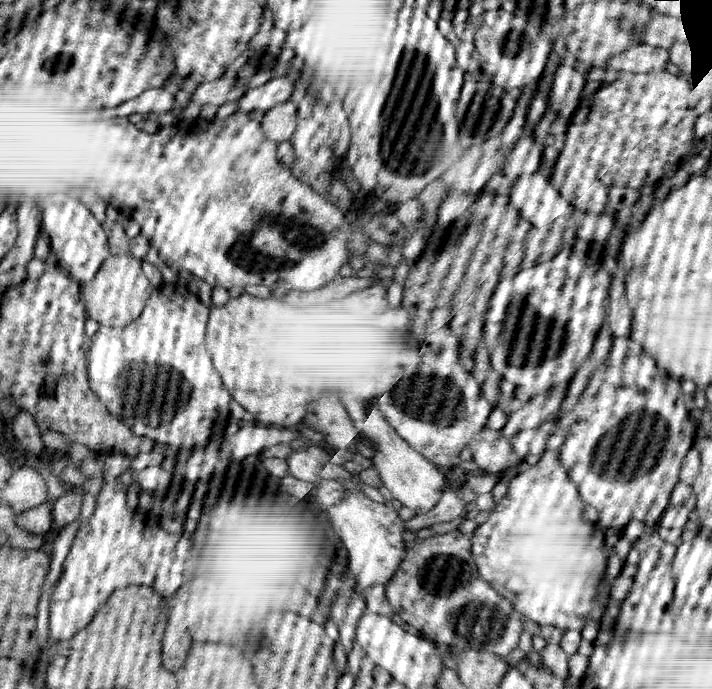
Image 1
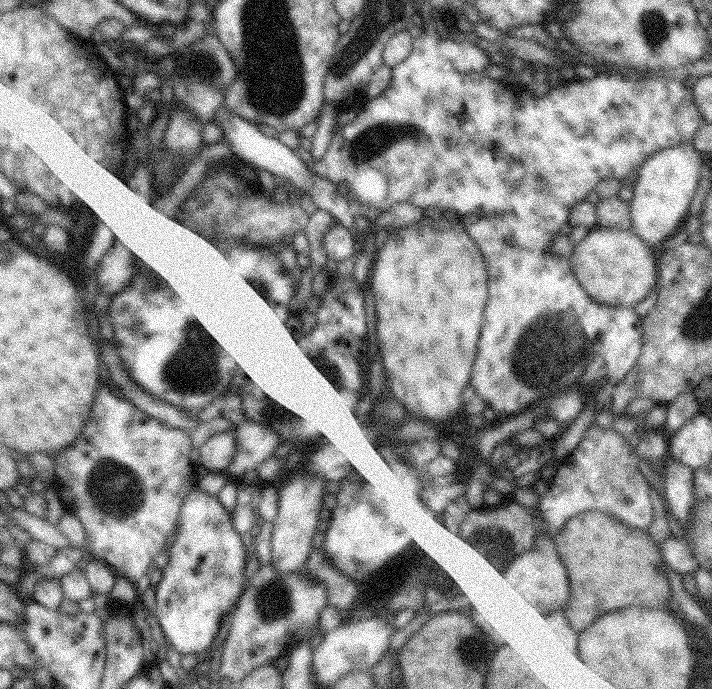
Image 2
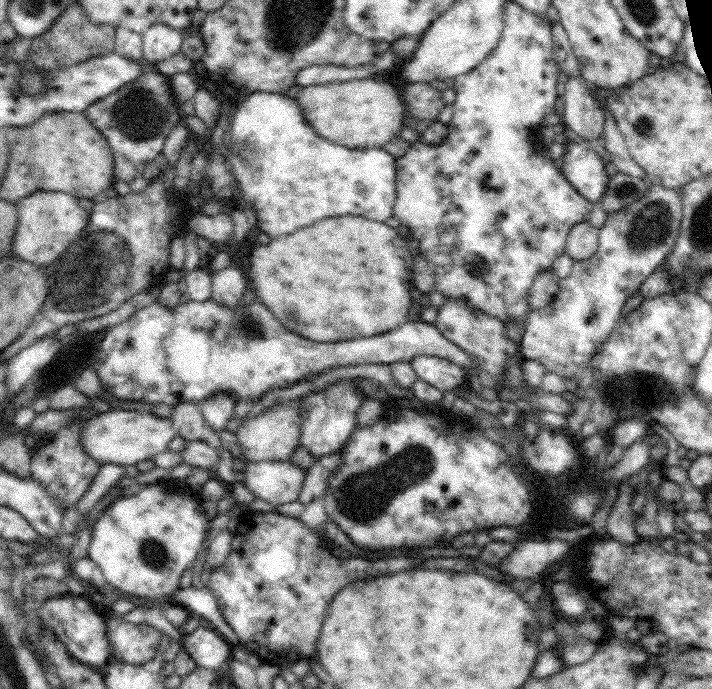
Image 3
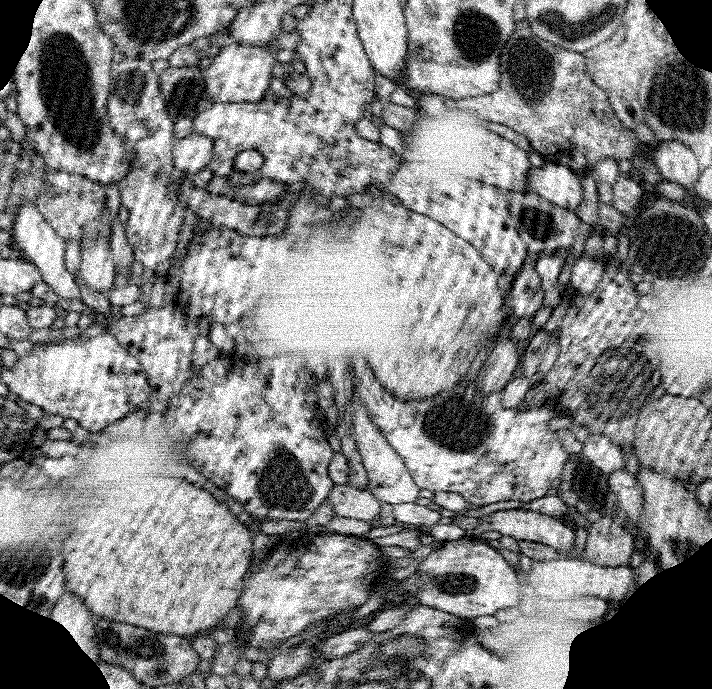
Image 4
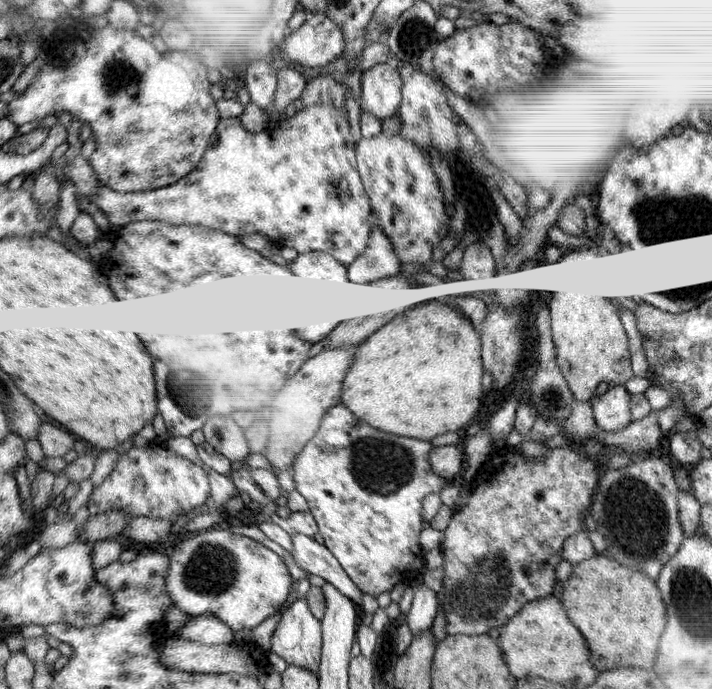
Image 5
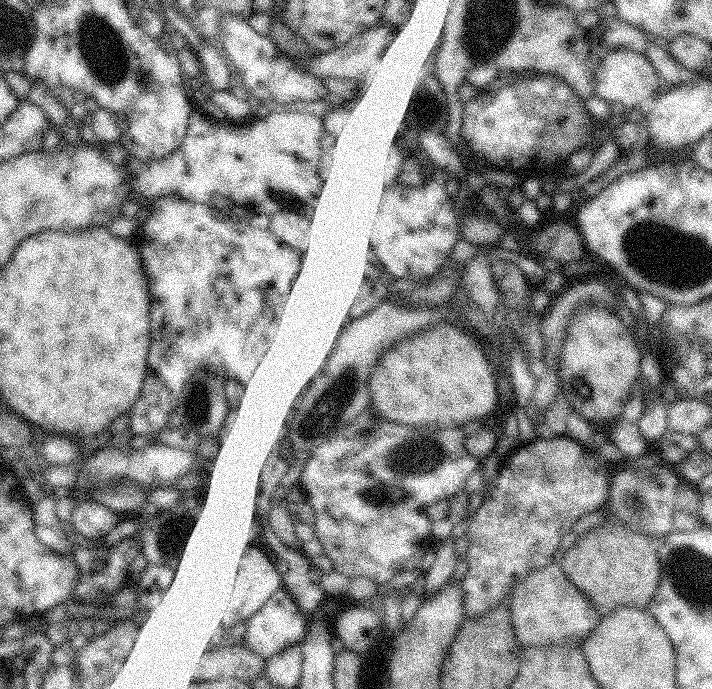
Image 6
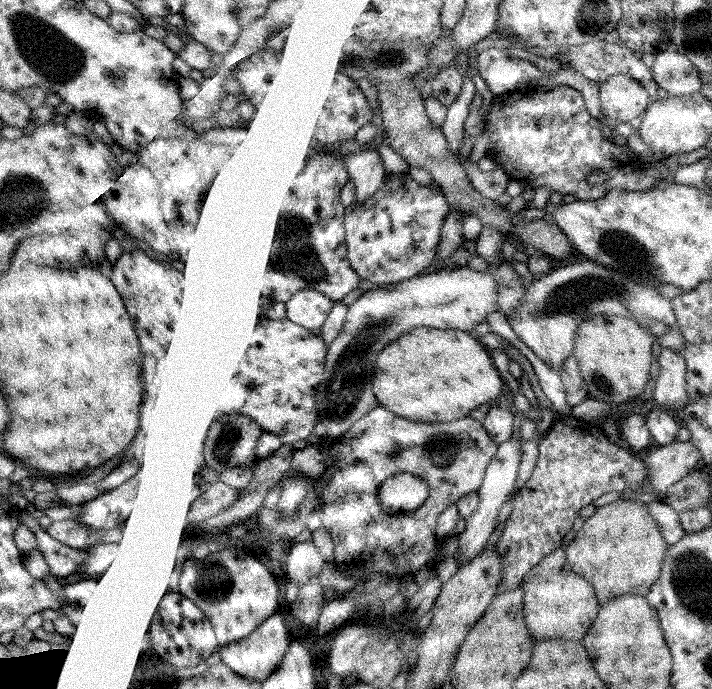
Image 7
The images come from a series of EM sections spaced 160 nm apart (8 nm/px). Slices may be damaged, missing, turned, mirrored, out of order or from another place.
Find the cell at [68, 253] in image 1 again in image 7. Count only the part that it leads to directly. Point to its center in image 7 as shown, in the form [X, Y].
[672, 127]

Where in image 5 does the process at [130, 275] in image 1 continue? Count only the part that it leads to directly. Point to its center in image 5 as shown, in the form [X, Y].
[588, 342]

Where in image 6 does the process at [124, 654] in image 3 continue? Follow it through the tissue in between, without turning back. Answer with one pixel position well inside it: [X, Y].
[237, 660]

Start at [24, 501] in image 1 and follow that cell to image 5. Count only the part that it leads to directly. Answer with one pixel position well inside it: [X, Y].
[709, 482]

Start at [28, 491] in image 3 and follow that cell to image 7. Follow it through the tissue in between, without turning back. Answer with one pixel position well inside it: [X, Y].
[256, 657]

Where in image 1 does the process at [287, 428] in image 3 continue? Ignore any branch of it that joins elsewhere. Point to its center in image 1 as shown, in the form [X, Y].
[489, 447]

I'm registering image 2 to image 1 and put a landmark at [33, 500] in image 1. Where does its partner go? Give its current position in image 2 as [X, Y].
[679, 451]

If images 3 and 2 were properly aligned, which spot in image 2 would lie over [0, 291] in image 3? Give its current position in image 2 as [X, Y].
[465, 653]

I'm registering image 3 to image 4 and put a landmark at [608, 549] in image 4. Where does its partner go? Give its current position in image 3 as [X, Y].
[6, 444]

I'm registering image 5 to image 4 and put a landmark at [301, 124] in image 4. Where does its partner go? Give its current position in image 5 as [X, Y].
[477, 154]

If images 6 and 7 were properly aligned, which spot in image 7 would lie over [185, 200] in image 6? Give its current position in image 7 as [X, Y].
[146, 241]

